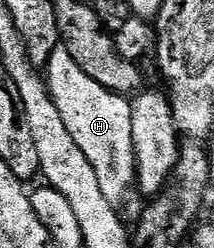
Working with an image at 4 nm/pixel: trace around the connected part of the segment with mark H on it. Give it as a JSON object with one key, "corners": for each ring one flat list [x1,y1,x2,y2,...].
{"corners":[[59,45,52,53,50,62,44,68,44,78,49,86,50,95,54,98,56,109,60,109,60,117,64,117,64,125,68,125,68,133,72,133,72,141,80,145,84,157,96,169,96,181,100,181,100,190,104,197,112,206,121,208,122,202,133,192,136,187,136,168,134,165,134,142,132,141,132,109,130,108,131,100,124,95,117,95,104,85,92,81,76,61,72,61,72,53,68,53,65,47]]}

